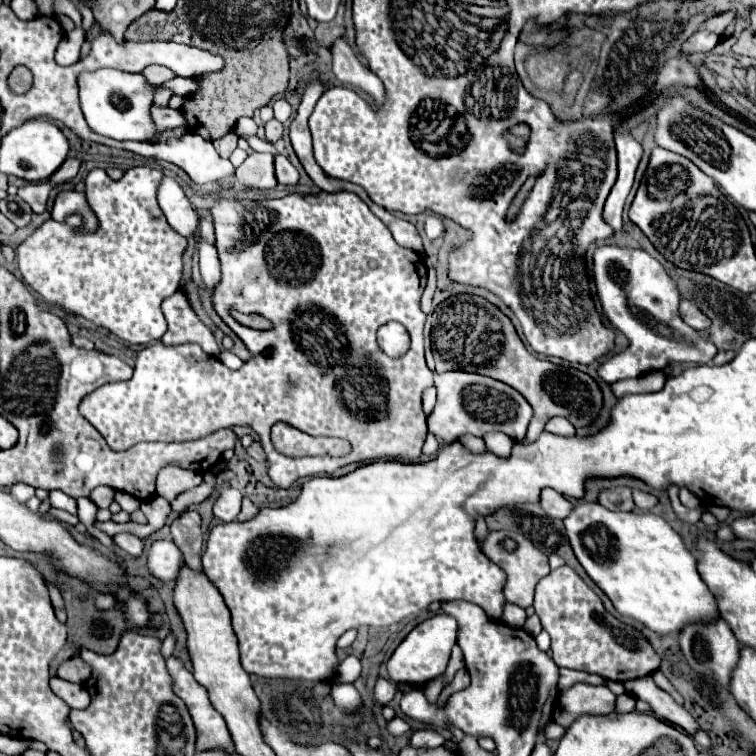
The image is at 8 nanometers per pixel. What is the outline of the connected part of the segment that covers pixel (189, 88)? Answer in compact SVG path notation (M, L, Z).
M174 77L166 83L162 83L162 89L172 89L172 91L180 96L190 95L196 89L196 83L188 81L188 79L182 79L182 77Z

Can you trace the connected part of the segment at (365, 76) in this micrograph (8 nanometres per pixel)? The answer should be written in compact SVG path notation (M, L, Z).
M344 37L334 41L332 57L334 57L332 71L334 71L338 81L366 91L374 99L374 103L378 107L382 107L386 103L386 87L384 87L384 83L368 67L360 65L360 61L354 57L352 47L346 45Z

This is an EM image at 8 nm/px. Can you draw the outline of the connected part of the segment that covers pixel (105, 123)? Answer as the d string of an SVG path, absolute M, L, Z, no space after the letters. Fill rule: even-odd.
M100 69L96 73L82 73L78 79L78 87L80 87L80 95L82 95L80 103L82 103L86 123L90 125L92 131L96 131L104 137L118 139L118 141L128 139L128 141L162 143L162 141L178 139L186 133L184 127L174 127L174 129L164 129L164 131L158 131L154 127L150 107L154 103L154 95L156 95L158 87L150 85L146 81L146 77L140 73L128 75L128 73L114 71L114 69Z

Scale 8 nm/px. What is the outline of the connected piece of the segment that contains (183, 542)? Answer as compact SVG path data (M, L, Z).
M194 509L184 511L176 521L170 525L174 543L182 549L184 561L192 571L202 571L200 563L200 549L202 549L202 531L200 531L200 515Z

